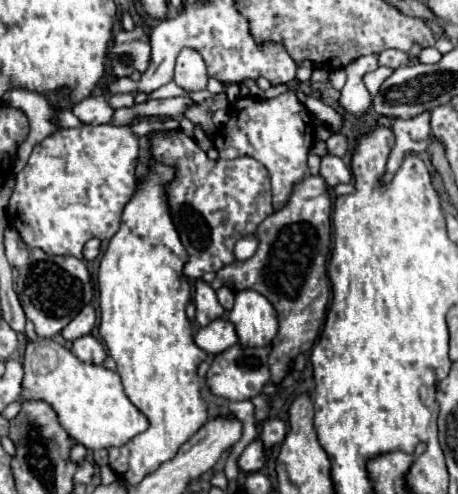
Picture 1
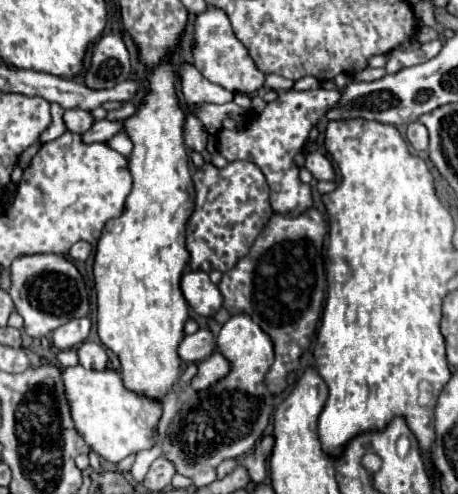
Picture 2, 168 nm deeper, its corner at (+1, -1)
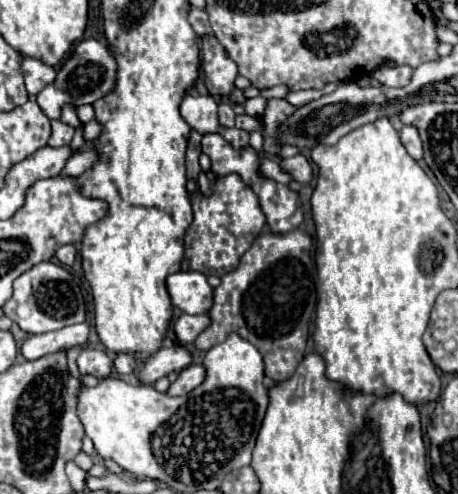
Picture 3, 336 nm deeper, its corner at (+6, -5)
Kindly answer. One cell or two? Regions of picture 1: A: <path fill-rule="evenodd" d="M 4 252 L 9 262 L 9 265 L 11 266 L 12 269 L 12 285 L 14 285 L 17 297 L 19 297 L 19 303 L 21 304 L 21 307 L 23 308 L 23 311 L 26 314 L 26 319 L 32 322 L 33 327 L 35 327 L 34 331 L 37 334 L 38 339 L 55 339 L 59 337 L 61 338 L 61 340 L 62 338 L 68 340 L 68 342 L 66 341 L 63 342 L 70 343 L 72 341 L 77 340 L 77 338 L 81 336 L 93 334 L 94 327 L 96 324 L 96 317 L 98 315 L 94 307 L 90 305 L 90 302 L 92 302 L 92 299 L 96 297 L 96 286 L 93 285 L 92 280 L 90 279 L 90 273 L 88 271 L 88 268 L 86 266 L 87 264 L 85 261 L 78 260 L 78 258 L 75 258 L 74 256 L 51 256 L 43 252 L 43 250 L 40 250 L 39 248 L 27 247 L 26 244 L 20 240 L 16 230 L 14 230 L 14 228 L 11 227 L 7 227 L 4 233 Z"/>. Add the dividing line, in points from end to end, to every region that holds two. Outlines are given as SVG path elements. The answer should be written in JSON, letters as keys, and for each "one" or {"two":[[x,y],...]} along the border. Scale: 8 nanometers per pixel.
{"A":{"two":[[89,305],[85,305],[62,328],[59,336]]}}

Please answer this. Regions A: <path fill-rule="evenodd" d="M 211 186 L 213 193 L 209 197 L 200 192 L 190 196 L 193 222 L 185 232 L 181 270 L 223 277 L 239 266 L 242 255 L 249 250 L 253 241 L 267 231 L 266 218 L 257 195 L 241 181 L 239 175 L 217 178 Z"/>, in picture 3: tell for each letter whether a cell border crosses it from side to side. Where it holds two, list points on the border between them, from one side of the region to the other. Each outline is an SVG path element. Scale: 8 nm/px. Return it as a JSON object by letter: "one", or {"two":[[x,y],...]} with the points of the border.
{"A":"one"}

